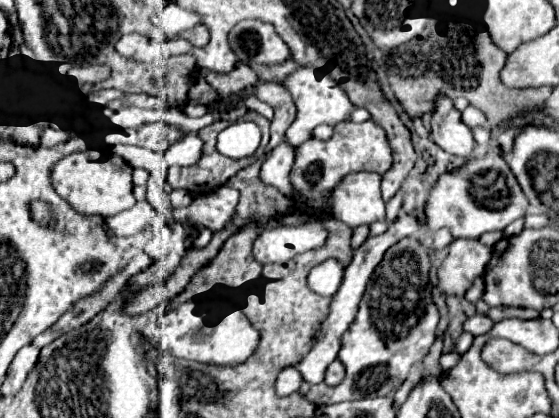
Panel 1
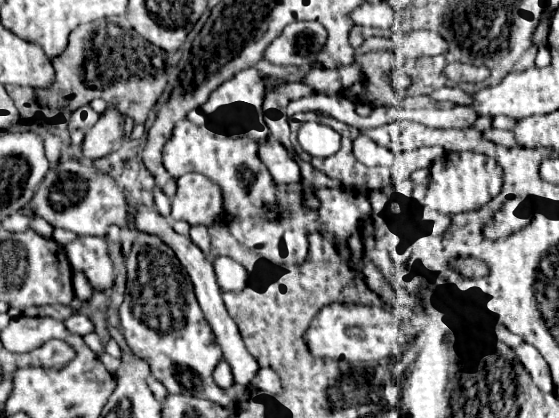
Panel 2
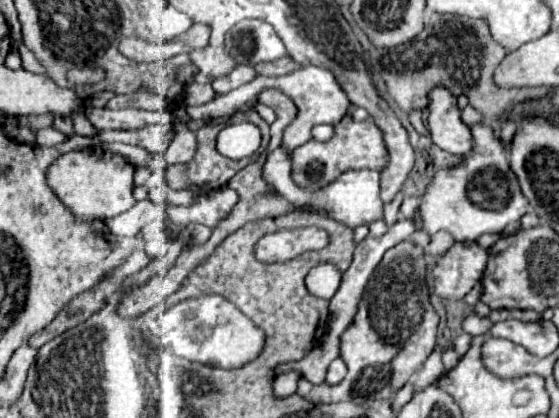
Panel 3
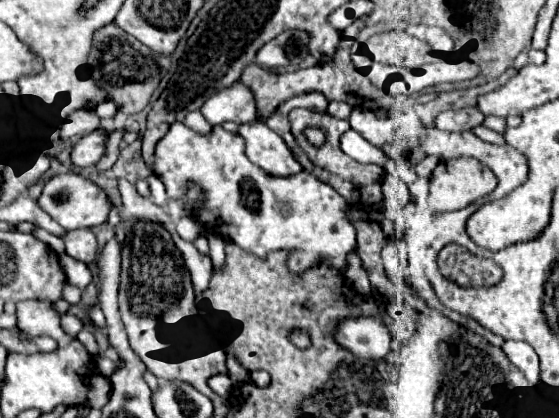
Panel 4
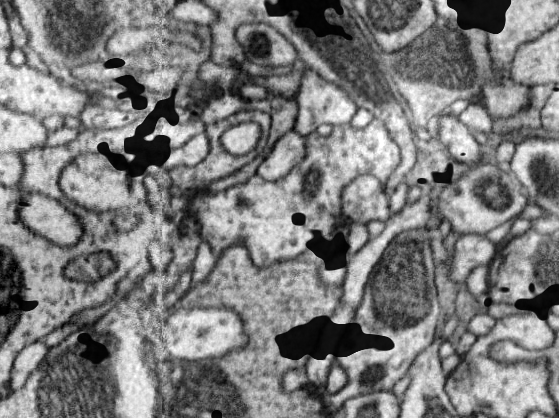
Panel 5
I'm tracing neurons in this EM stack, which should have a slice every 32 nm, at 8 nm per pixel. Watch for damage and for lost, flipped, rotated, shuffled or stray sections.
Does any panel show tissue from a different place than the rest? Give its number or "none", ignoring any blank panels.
none

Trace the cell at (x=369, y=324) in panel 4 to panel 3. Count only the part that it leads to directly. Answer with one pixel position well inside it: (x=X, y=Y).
(x=209, y=330)

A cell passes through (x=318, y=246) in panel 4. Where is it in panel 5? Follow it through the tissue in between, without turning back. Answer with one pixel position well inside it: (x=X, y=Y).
(x=309, y=204)

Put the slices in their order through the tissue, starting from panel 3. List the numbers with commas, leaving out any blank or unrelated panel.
3, 1, 2, 5, 4

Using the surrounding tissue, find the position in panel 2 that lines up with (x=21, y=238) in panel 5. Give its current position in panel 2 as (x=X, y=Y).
(x=537, y=238)

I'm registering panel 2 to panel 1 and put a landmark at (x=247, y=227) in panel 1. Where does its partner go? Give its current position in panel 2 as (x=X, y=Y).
(x=311, y=227)

